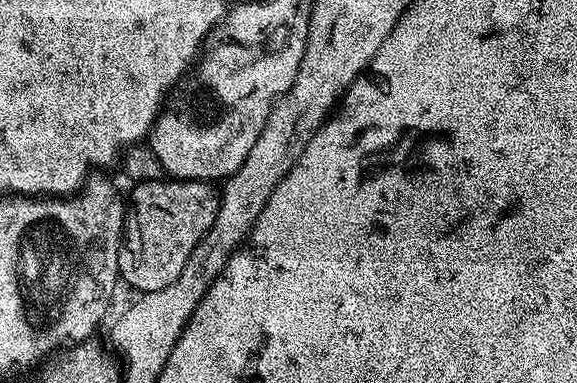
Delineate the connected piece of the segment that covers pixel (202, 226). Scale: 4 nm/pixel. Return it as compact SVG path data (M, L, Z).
M163 178L156 181L135 183L134 189L128 192L128 215L122 237L122 249L118 255L118 275L135 288L135 293L155 292L164 290L164 286L172 286L176 278L180 278L180 270L188 262L192 250L196 250L198 243L208 234L214 225L218 213L219 197L209 183L201 180L175 180Z

